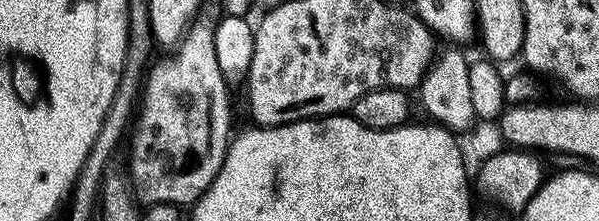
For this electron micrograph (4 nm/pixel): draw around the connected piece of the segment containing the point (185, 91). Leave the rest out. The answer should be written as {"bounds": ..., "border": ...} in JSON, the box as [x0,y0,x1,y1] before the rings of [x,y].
{"bounds":[127,17,231,205],"border":[[[204,17],[194,19],[180,43],[166,54],[169,56],[167,56],[166,59],[159,60],[158,63],[156,60],[156,62],[148,68],[139,110],[135,115],[137,128],[134,129],[133,140],[129,143],[129,163],[127,162],[127,170],[133,184],[133,194],[137,196],[142,204],[169,203],[184,205],[183,203],[186,203],[186,205],[192,205],[196,203],[197,200],[200,199],[201,194],[215,181],[215,177],[219,173],[219,169],[225,160],[225,155],[229,152],[229,144],[231,142],[231,130],[229,131],[229,91],[231,91],[231,87],[230,84],[225,82],[223,73],[219,69],[219,60],[215,57],[214,26],[215,23],[212,18],[210,20],[204,19]]]}

